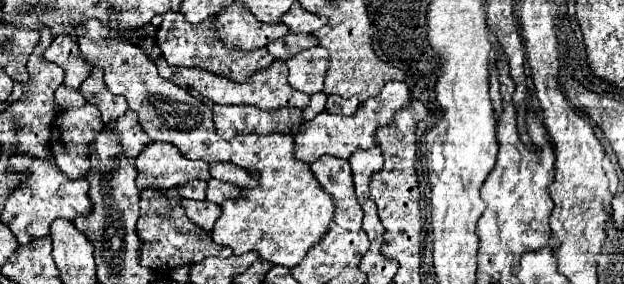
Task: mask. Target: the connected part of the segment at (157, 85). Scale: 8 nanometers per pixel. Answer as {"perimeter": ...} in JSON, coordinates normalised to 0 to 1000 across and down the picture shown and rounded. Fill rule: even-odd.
{"perimeter":[[[138,67],[128,102],[135,102],[135,123],[122,123],[122,144],[131,208],[167,243],[170,306],[202,342],[205,377],[221,398],[224,440],[244,496],[276,504],[301,560],[324,560],[330,574],[369,567],[401,602],[417,602],[413,658],[391,665],[388,701],[356,722],[356,764],[340,813],[343,856],[372,870],[375,898],[413,884],[420,912],[439,933],[474,940],[494,877],[522,827],[538,736],[535,694],[503,630],[497,581],[471,553],[471,482],[462,468],[381,468],[372,489],[356,489],[343,461],[337,377],[308,342],[295,306],[256,271],[250,229],[221,165],[208,165],[196,137],[176,137],[176,102],[157,67]]]}

